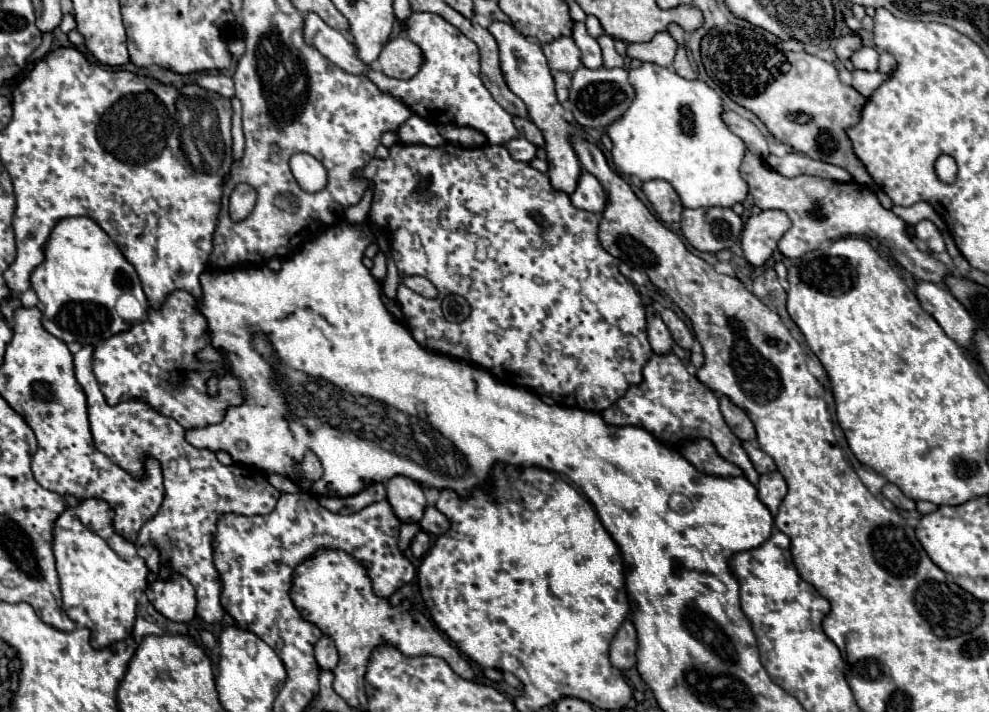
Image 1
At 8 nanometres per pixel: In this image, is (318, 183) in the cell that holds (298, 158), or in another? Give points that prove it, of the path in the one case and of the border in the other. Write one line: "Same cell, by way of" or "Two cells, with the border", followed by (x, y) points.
Same cell, by way of (305, 171)

